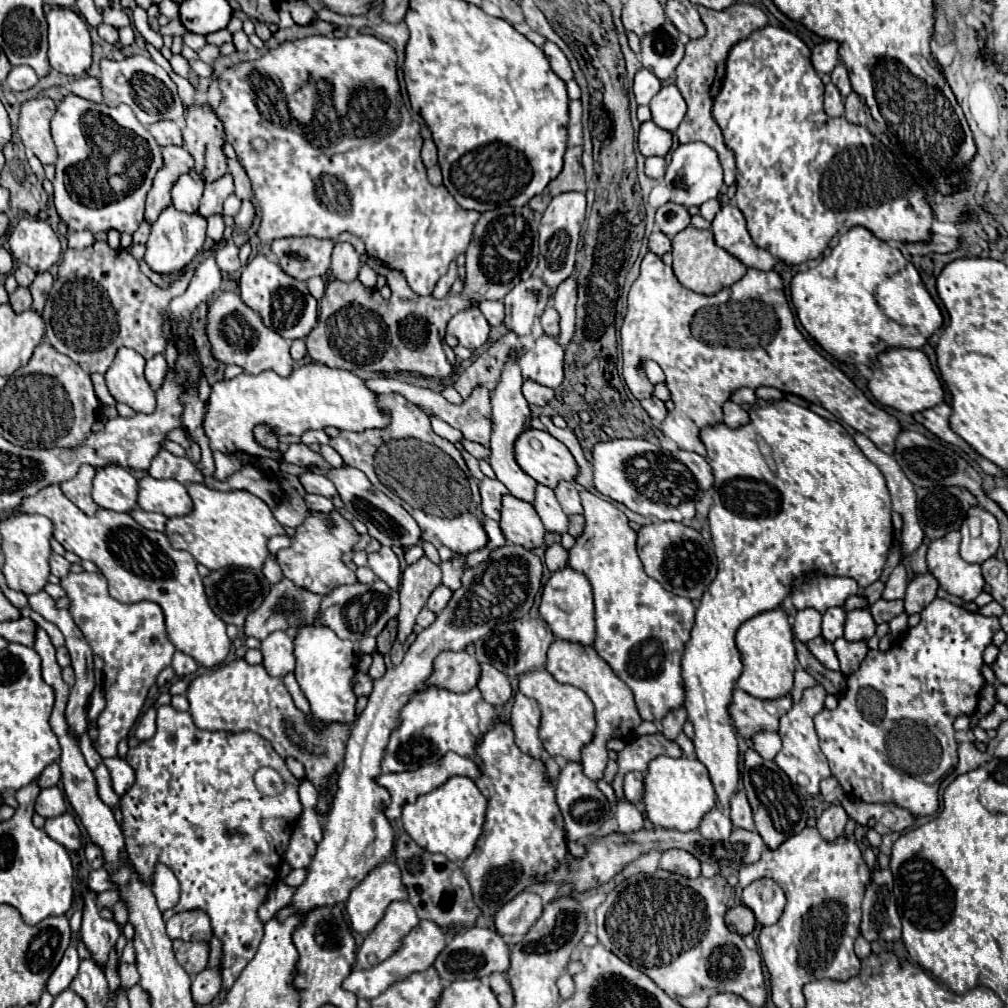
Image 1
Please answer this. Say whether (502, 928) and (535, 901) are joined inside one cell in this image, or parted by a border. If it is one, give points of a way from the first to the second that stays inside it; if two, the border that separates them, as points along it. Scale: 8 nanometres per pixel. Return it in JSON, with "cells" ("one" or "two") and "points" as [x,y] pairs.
{"cells":"one","points":[[525,896]]}

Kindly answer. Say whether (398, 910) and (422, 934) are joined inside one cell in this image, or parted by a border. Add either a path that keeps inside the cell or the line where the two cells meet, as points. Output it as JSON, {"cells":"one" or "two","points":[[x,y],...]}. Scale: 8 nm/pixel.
{"cells":"two","points":[[389,957],[390,954],[393,954],[394,950],[397,950],[398,946],[401,945],[403,937],[406,937],[420,923],[420,920]]}

